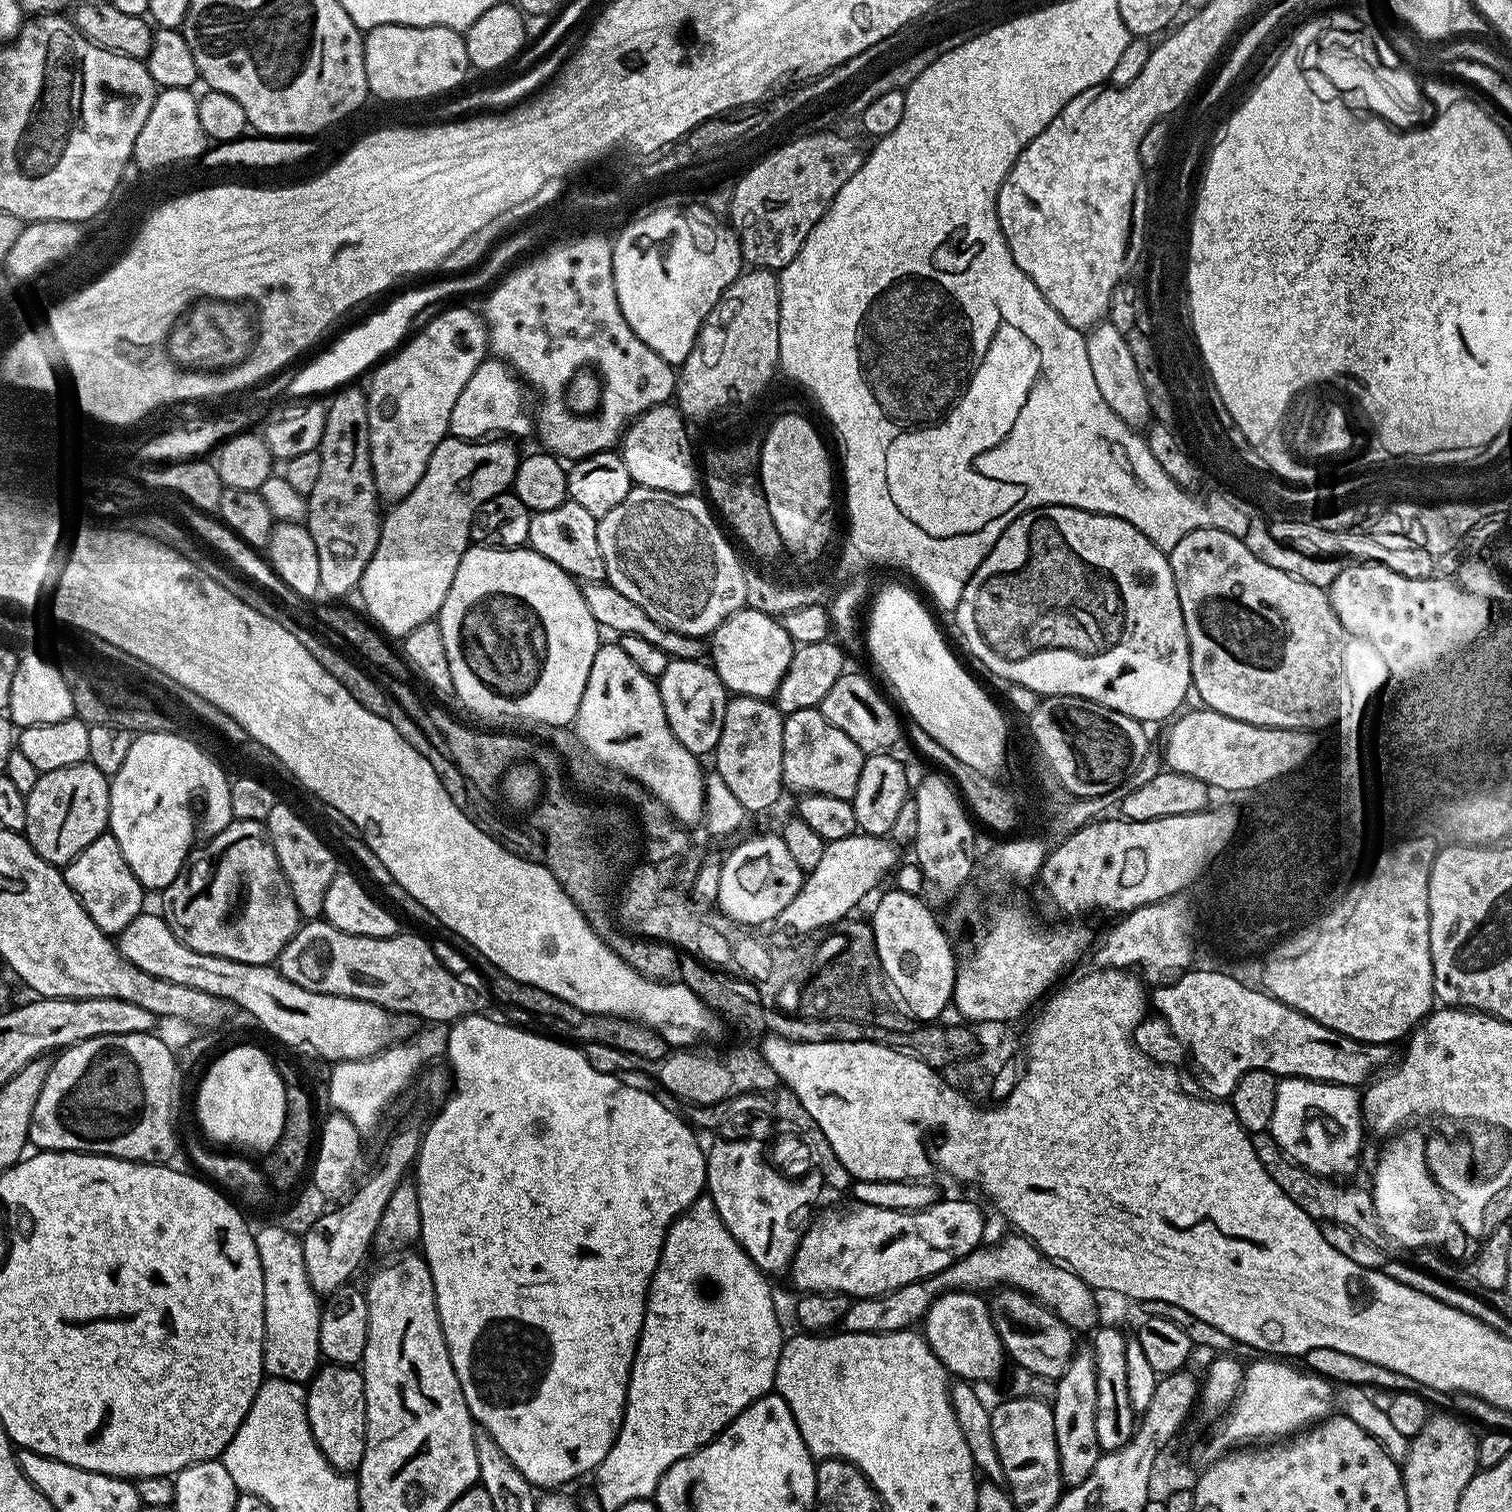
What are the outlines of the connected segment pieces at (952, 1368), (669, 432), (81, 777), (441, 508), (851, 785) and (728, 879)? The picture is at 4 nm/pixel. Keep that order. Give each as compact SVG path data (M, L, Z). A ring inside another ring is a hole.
M965 1290L944 1292L928 1308L924 1319L924 1337L935 1356L951 1375L966 1382L992 1380L999 1376L1004 1360L1006 1364L1004 1345L993 1325L991 1307L982 1297Z
M672 402L646 410L628 425L618 451L622 462L626 462L626 470L630 470L633 485L683 496L697 491L698 460L692 457L692 440L687 427L679 407Z
M82 763L66 766L62 770L50 770L40 775L38 782L34 782L34 790L26 793L26 826L23 835L28 837L30 846L47 864L66 866L94 838L105 835L110 814L109 777L102 774L102 770L93 764Z
M451 434L445 436L442 442L438 442L434 454L430 454L428 469L426 474L422 474L418 486L414 486L406 498L389 507L392 508L389 512L387 509L380 526L380 541L374 558L360 579L358 596L364 599L363 611L367 619L389 637L409 636L418 626L439 617L442 602L446 602L446 594L454 582L458 562L462 562L464 551L470 547L472 519L476 517L482 502L494 498L494 494L509 491L514 482L516 467L522 456L516 453L512 444L515 443L504 438L459 440Z
M819 707L794 710L785 715L782 730L782 778L789 793L819 794L852 801L858 790L858 778L862 774L865 759L866 753L858 746L858 742L842 734L838 726L834 726L822 715Z
M780 834L742 841L728 857L723 857L720 869L722 878L718 882L716 904L733 924L741 926L775 921L776 916L794 902L806 875L794 862L790 850L786 850L786 842Z

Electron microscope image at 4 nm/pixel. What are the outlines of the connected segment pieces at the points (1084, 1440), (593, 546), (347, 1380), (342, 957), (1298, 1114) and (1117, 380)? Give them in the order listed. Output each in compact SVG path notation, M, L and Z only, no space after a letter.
M1077 1347L1072 1353L1070 1366L1055 1381L1056 1394L1051 1398L1054 1414L1054 1430L1060 1451L1060 1476L1065 1485L1071 1486L1086 1482L1090 1470L1102 1454L1098 1442L1098 1378L1096 1359L1091 1347Z
M567 499L562 506L554 506L554 510L542 510L531 513L528 521L527 547L534 549L542 558L550 558L554 566L580 582L604 580L606 562L602 558L602 550L598 546L597 517L590 514L578 502Z
M347 1364L321 1367L307 1385L306 1403L310 1430L324 1457L340 1472L355 1473L364 1457L364 1439L368 1425L363 1371Z
M312 918L301 923L294 938L286 942L278 967L290 982L306 990L358 998L392 1012L406 1012L424 1022L448 1024L487 1009L484 1008L490 1001L487 987L475 992L440 961L439 954L422 937L403 932L386 938L370 938L346 934L323 918Z
M1281 1079L1270 1128L1272 1136L1289 1160L1307 1172L1313 1172L1315 1176L1329 1178L1344 1178L1340 1176L1348 1176L1355 1170L1356 1155L1360 1152L1360 1143L1366 1137L1366 1128L1362 1123L1362 1100L1357 1089L1341 1084L1323 1084L1321 1080Z
M1107 322L1097 324L1086 336L1086 358L1090 358L1090 370L1094 370L1094 382L1098 382L1102 398L1106 398L1106 406L1110 406L1110 410L1114 410L1122 422L1134 429L1143 429L1153 415L1138 366L1134 366L1134 357L1130 355L1127 335Z

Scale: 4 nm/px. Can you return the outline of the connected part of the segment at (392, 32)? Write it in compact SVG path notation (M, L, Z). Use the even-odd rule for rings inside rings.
M386 22L377 28L369 28L364 36L364 61L369 93L380 100L424 100L427 96L440 96L458 87L470 73L463 35L446 26L419 28L407 22Z

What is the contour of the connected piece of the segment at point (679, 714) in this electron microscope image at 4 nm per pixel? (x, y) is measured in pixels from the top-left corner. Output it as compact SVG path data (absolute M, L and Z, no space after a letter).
M669 659L666 670L658 678L662 706L666 710L666 722L674 730L674 738L686 746L697 758L715 753L718 738L722 734L722 722L730 693L718 678L711 663L699 660Z

